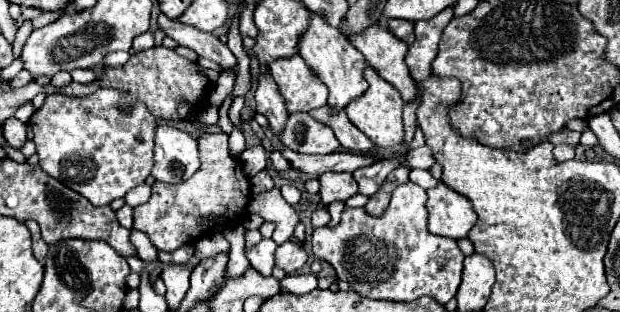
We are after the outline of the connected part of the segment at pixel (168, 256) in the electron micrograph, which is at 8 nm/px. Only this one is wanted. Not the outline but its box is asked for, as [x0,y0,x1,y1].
[158,244,194,264]

